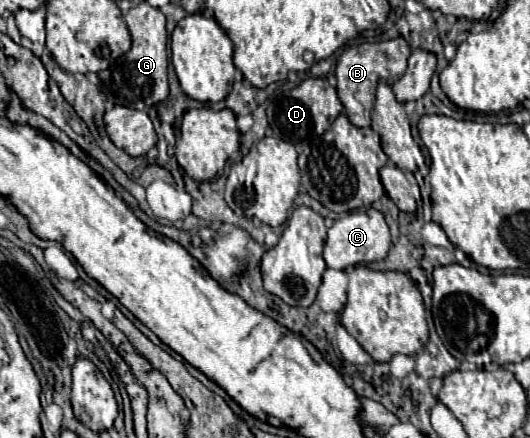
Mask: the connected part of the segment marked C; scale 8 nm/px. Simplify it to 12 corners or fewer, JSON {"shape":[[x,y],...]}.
{"shape":[[375,209],[339,217],[327,231],[327,267],[385,259],[385,217]]}

